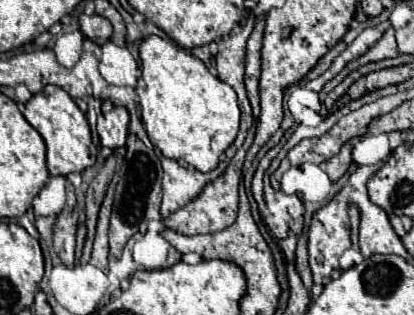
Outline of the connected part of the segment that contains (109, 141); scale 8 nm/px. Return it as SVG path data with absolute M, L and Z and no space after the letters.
M114 106L110 112L98 116L98 136L100 144L116 150L126 144L128 136L128 110Z

